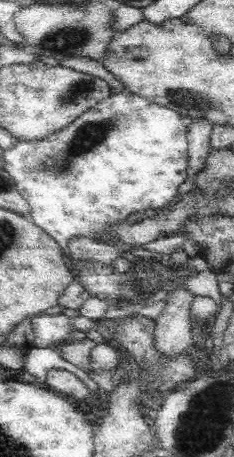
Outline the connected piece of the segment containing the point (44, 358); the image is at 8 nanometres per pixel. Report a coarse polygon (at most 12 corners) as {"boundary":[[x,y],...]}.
{"boundary":[[54,346],[31,348],[25,371],[43,385],[54,370],[76,376],[89,391],[98,385],[64,360]]}

